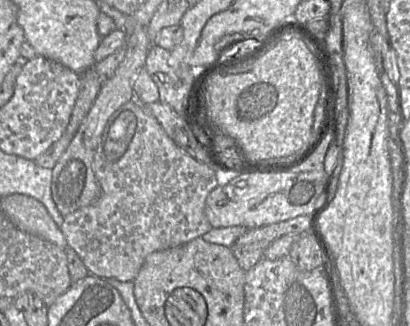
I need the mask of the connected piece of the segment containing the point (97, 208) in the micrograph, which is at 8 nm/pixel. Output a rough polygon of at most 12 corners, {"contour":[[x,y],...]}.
{"contour":[[136,99],[108,120],[99,199],[60,230],[89,275],[212,229],[212,165]]}

